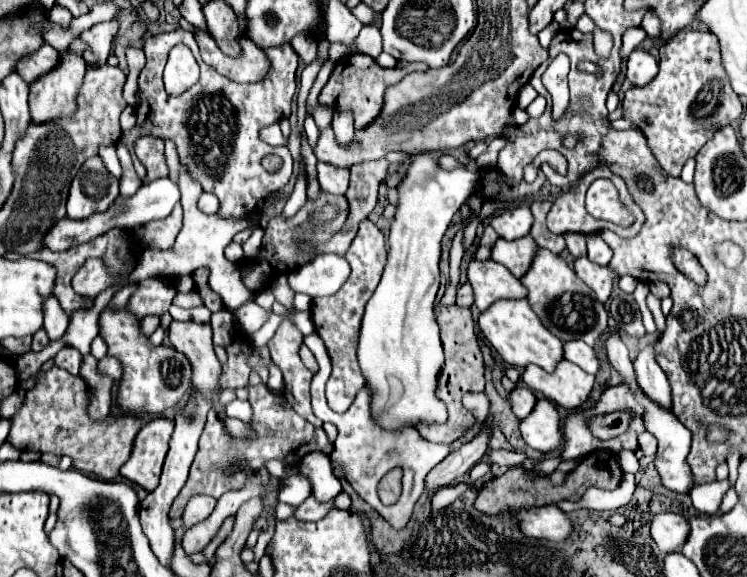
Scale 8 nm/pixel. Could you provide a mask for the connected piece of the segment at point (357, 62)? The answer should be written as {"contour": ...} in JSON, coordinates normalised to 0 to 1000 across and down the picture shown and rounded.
{"contour":[[[469,94],[461,104],[455,101],[444,121],[442,139],[436,142],[436,149],[428,159],[428,177],[439,180],[444,187],[471,187],[474,191],[474,218],[477,222],[490,222],[506,198],[511,187],[511,170],[514,170],[514,156],[525,146],[533,146],[544,128],[554,125],[554,121],[570,121],[570,114],[562,111],[549,111],[546,118],[511,118],[501,107],[498,97],[490,94]]]}

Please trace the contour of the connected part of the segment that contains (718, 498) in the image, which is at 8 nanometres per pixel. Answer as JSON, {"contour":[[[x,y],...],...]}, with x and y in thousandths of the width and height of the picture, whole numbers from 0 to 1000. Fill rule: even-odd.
{"contour":[[[956,832],[950,839],[929,839],[921,856],[934,887],[959,891],[975,849],[977,849],[977,832]]]}

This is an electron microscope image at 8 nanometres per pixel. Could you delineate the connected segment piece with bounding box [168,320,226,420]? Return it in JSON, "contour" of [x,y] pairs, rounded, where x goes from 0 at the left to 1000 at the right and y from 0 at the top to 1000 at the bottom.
{"contour":[[[230,555],[225,586],[236,607],[252,617],[257,627],[257,666],[265,672],[278,693],[284,693],[284,707],[292,714],[292,724],[300,728],[300,704],[292,700],[292,652],[295,627],[286,614],[284,600],[284,568],[281,562],[254,562]]]}

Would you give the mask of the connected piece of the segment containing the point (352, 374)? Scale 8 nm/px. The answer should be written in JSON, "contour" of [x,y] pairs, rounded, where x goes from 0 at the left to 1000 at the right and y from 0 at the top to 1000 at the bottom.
{"contour":[[[487,381],[482,388],[477,412],[471,416],[471,426],[463,437],[463,451],[466,451],[471,471],[469,471],[469,482],[461,489],[461,496],[439,516],[418,520],[418,558],[423,565],[426,582],[434,589],[436,607],[444,624],[444,652],[436,669],[436,686],[439,686],[439,704],[450,714],[461,714],[466,707],[466,700],[471,700],[477,679],[490,666],[490,659],[482,645],[482,634],[479,634],[477,603],[479,603],[487,530],[495,520],[498,506],[503,503],[511,468],[514,468],[514,454],[517,454],[514,409],[503,395],[503,388],[498,388],[495,381]]]}

